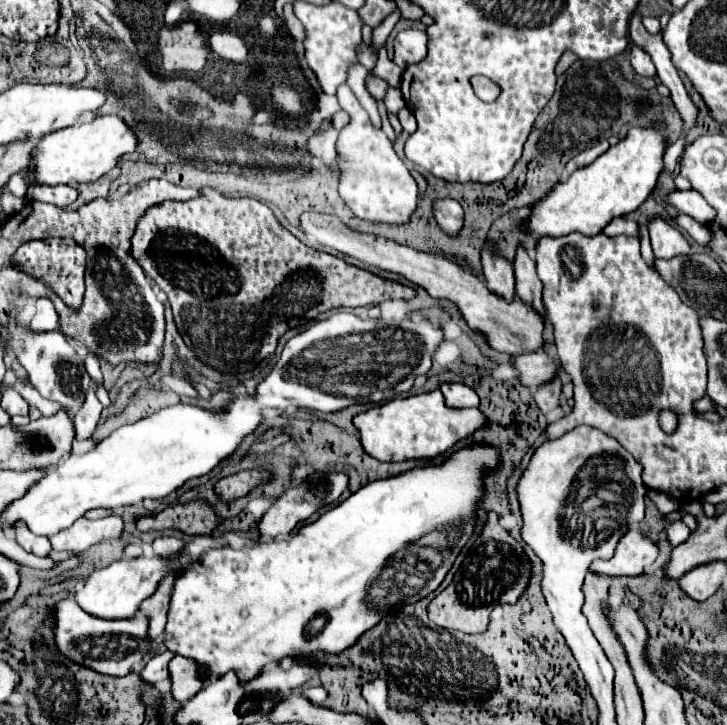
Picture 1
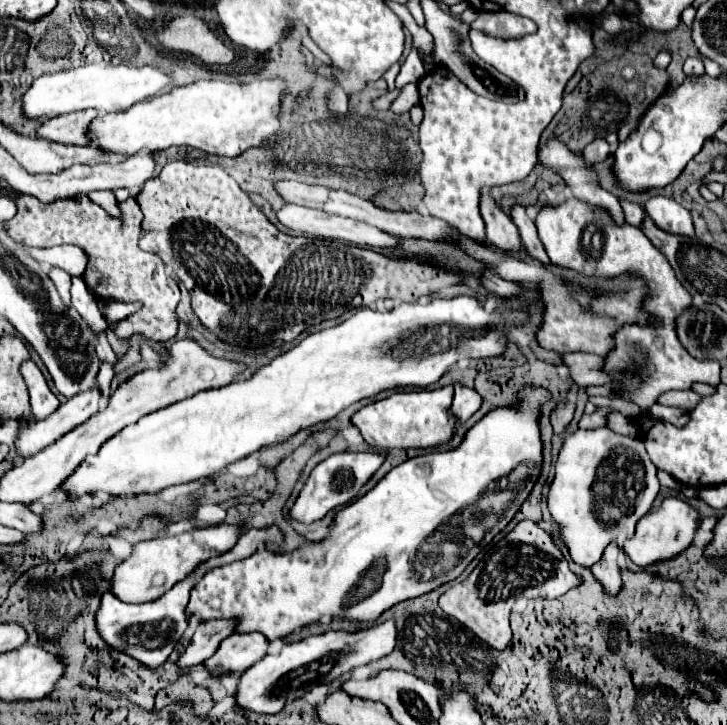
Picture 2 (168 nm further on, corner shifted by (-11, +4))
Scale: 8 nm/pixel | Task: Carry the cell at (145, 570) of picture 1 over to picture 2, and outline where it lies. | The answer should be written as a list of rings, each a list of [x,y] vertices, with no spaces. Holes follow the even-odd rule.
[[[217,525],[195,529],[191,533],[181,533],[167,539],[149,539],[133,547],[133,553],[115,567],[113,577],[109,579],[109,591],[127,603],[147,603],[159,599],[167,589],[173,589],[175,581],[183,581],[191,569],[197,569],[203,561],[227,553],[239,539],[241,529],[233,525]]]

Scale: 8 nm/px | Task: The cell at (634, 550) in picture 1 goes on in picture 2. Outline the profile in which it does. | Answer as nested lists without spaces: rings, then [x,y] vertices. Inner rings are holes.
[[[669,497],[669,499],[663,501],[663,505],[657,511],[647,513],[637,523],[633,539],[625,541],[621,549],[639,567],[649,567],[653,563],[675,559],[679,553],[683,553],[691,545],[695,529],[697,529],[697,519],[699,519],[699,515],[697,515],[697,511],[691,505],[683,503],[681,499]]]

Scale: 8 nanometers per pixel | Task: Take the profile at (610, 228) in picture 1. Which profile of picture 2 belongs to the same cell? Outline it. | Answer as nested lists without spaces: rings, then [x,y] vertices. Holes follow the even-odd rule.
[[[547,141],[539,151],[539,159],[567,181],[577,199],[587,201],[593,207],[603,207],[617,225],[625,223],[621,203],[613,193],[599,187],[595,173],[591,173],[581,155],[573,155],[561,141]]]

